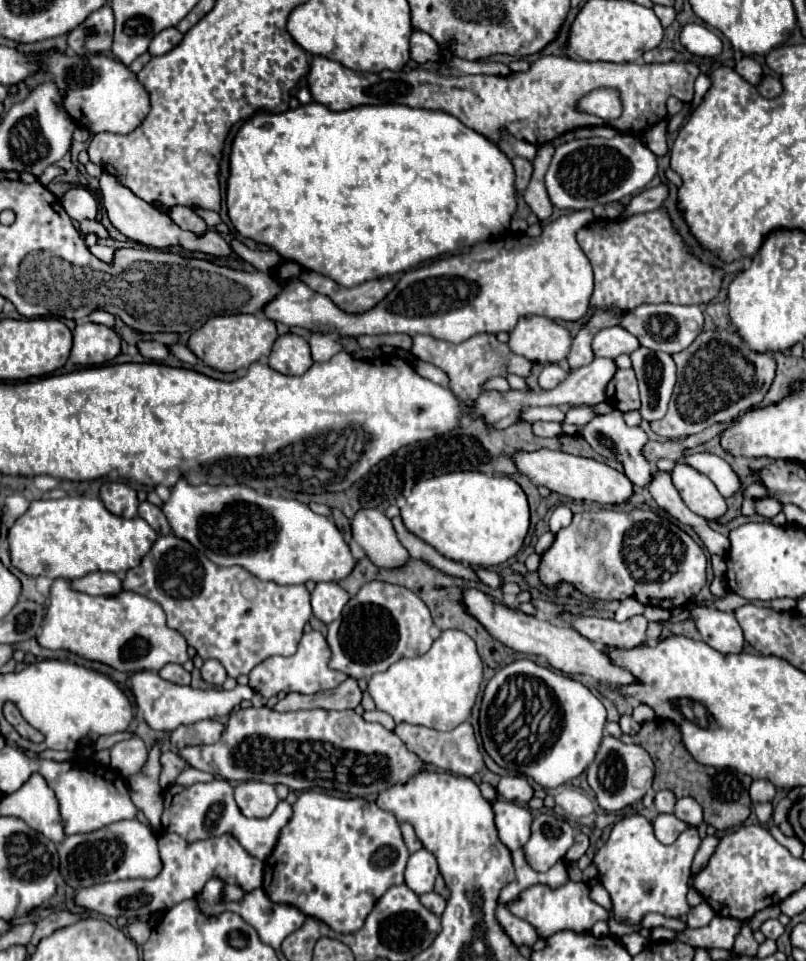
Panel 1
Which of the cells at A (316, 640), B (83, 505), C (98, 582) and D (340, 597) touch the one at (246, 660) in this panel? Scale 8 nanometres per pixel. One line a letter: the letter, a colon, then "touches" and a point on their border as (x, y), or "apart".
A: touches (278, 655)
B: touches (142, 557)
C: touches (120, 583)
D: touches (311, 606)

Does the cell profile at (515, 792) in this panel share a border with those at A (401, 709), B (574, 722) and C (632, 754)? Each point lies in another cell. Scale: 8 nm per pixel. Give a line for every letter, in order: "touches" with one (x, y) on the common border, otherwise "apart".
A: apart
B: touches (524, 776)
C: apart

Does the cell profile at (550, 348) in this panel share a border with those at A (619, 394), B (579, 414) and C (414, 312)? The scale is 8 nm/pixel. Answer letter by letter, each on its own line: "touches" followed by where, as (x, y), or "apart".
A: apart
B: apart
C: touches (537, 315)

